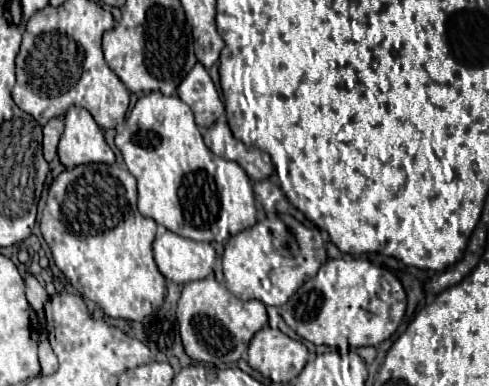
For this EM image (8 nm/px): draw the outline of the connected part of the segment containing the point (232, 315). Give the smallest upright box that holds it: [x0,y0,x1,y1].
[177,278,267,366]

